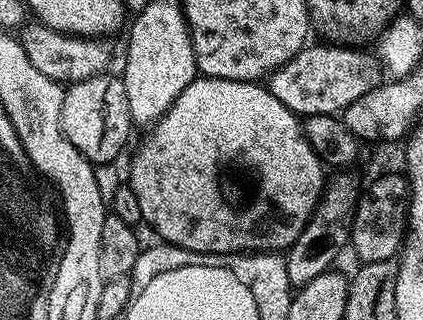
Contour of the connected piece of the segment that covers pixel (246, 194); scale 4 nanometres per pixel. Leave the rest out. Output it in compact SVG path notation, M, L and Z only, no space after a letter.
M193 79L176 97L174 104L164 113L158 122L145 132L146 140L138 147L134 160L130 163L130 179L128 186L136 193L136 201L140 201L140 213L145 226L150 226L159 235L163 244L184 251L198 251L202 255L241 255L243 253L282 253L289 249L300 237L304 225L308 225L310 214L322 200L322 192L328 182L327 172L321 157L312 149L306 136L303 120L289 111L276 97L272 97L269 86L261 82L245 83L244 81L228 81L227 79Z

